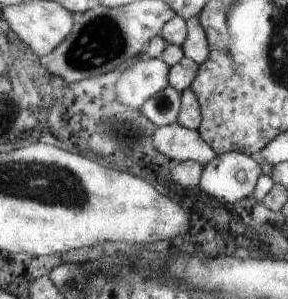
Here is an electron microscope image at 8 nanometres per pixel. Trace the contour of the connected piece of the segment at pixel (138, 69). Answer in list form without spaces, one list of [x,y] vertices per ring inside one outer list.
[[[159,57],[139,60],[125,68],[115,82],[115,100],[123,106],[138,108],[167,86],[169,66]]]

